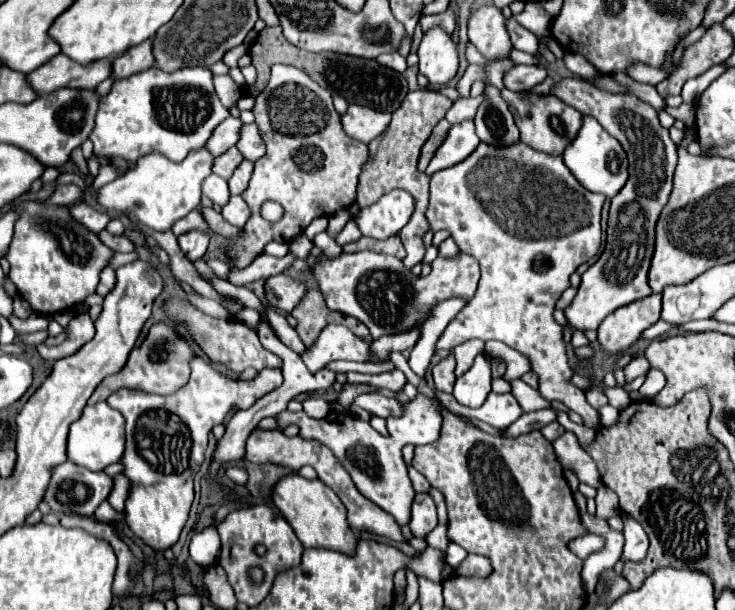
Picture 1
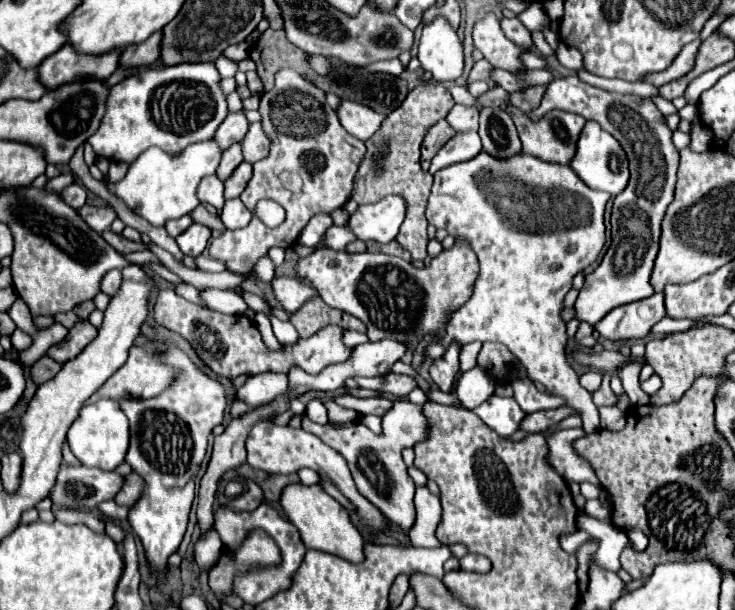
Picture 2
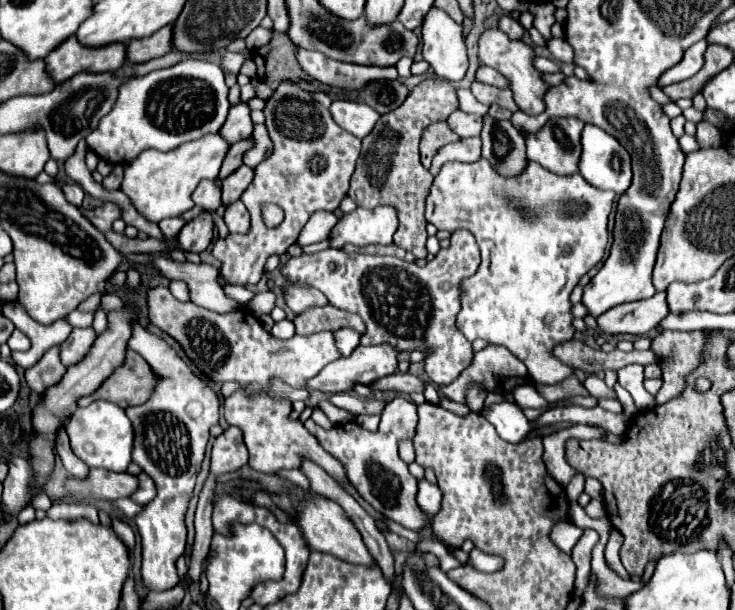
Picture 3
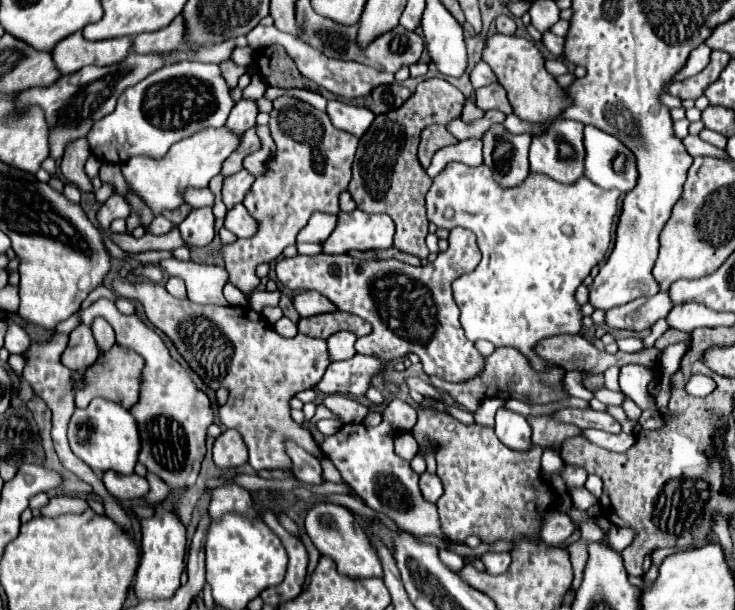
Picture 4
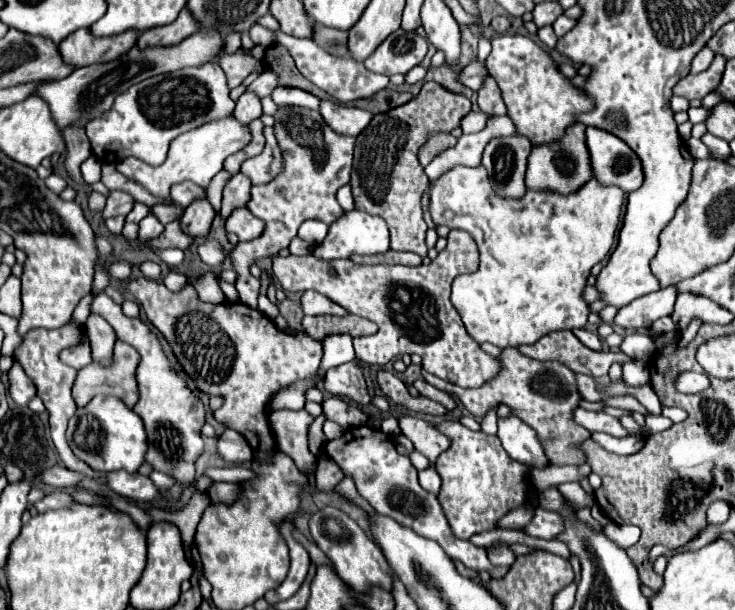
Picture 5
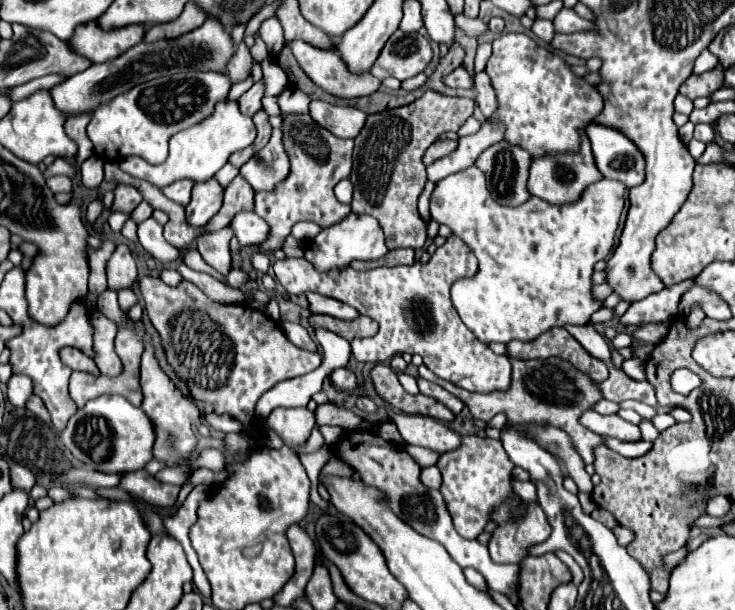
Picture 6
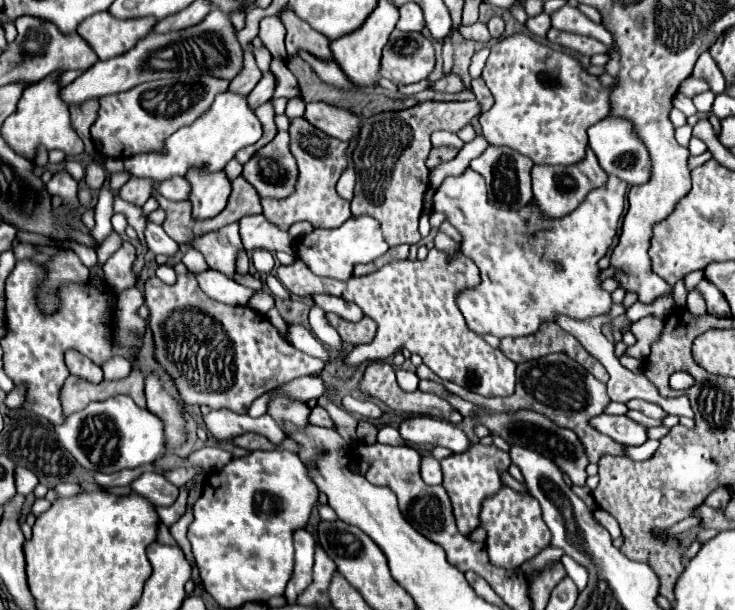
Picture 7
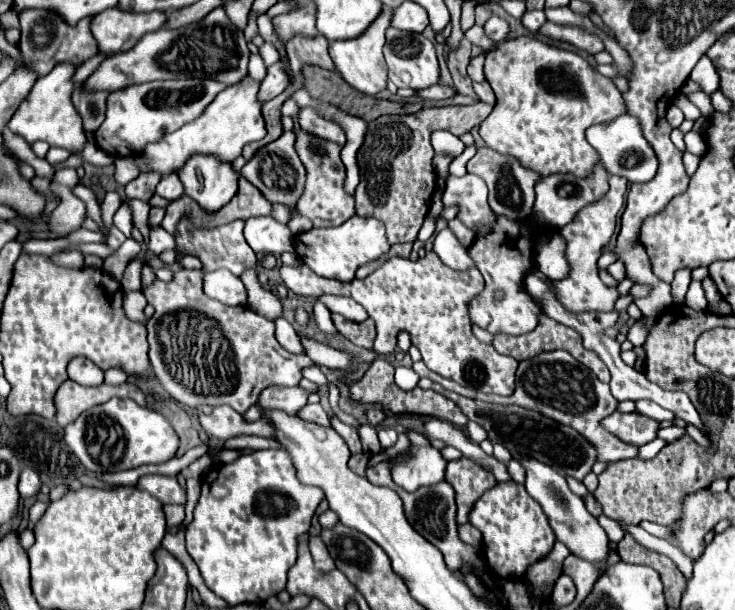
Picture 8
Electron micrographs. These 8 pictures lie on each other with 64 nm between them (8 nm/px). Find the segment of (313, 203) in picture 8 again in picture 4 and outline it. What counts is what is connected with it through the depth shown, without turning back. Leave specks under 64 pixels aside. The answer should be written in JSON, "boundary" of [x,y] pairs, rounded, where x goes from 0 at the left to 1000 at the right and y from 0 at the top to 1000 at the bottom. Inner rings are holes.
{"boundary":[[[392,154],[378,157],[370,170],[373,177],[365,207],[376,233],[376,256],[367,262],[365,282],[346,295],[329,331],[351,364],[351,380],[340,390],[324,390],[316,400],[305,400],[299,410],[310,462],[324,469],[335,485],[340,485],[354,466],[348,439],[384,420],[386,407],[403,397],[405,380],[416,370],[424,348],[463,348],[460,325],[473,308],[487,243],[487,226],[454,210],[444,184],[435,184]]]}

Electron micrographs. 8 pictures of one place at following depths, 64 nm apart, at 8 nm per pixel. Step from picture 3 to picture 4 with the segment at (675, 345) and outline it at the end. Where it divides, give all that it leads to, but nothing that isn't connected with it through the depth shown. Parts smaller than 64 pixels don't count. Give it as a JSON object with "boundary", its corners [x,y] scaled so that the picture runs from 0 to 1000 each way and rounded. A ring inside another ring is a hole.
{"boundary":[[[906,541],[895,557],[893,557],[893,570],[895,574],[903,574],[906,567],[912,567],[912,564],[922,564],[922,561],[939,561],[939,548],[933,548],[933,544],[925,544],[925,541]]]}

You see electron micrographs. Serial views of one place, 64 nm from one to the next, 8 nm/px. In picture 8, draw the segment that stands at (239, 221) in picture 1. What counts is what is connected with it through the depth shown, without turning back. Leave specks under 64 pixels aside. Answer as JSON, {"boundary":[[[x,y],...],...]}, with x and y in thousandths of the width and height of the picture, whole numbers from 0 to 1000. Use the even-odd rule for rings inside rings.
{"boundary":[[[367,354],[337,357],[332,370],[332,390],[348,416],[384,416],[400,413],[400,387],[392,370],[378,367]]]}

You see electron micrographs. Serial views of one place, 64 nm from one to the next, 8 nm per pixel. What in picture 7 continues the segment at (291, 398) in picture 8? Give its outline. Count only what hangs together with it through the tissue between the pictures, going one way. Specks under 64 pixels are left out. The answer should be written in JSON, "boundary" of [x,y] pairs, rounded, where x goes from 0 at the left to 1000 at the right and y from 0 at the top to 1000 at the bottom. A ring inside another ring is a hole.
{"boundary":[[[373,652],[365,666],[365,679],[376,689],[376,695],[381,698],[384,708],[386,708],[386,692],[397,692],[405,702],[416,702],[422,695],[419,675],[422,675],[419,662],[400,659],[392,652]]]}

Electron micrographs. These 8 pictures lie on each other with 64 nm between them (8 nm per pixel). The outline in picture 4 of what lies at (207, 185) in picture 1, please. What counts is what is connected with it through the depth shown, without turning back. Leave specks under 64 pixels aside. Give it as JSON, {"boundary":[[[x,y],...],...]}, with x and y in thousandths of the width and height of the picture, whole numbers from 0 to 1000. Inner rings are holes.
{"boundary":[[[256,308],[250,318],[253,334],[264,338],[264,341],[278,341],[278,338],[291,338],[291,318],[286,315],[286,308]]]}

